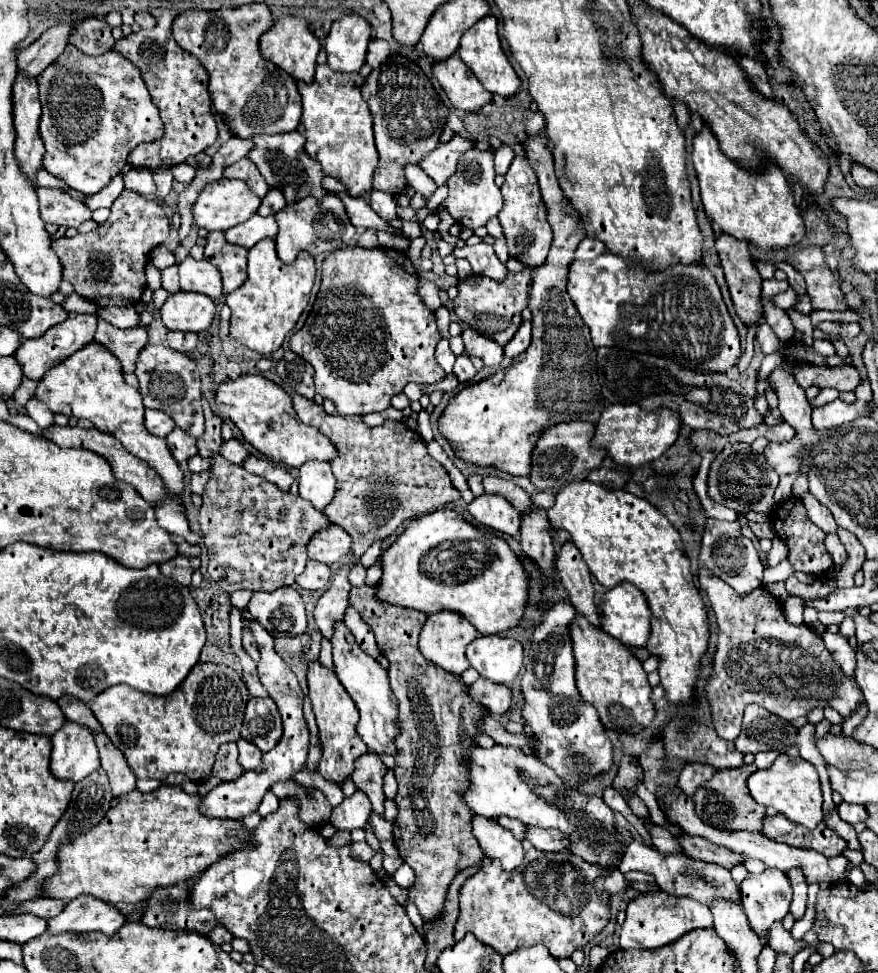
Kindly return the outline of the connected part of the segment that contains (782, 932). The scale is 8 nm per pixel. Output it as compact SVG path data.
M778 920L778 922L774 922L770 926L768 946L772 950L776 950L776 952L784 952L788 956L796 956L806 946L806 942L804 940L794 940L792 934L782 926L782 920Z

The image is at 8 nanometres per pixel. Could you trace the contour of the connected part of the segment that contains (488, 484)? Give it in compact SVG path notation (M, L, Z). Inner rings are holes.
M486 476L486 478L484 478L484 490L486 490L486 492L494 492L494 494L502 494L502 496L508 498L510 504L512 504L516 510L520 510L522 514L532 508L530 496L528 496L518 484L510 482L510 480L500 480L500 478L496 478L496 476Z

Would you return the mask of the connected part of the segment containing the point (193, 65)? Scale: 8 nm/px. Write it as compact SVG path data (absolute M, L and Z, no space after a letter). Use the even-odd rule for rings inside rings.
M148 8L148 12L156 18L156 26L150 30L140 30L136 34L130 34L124 40L116 40L114 50L124 54L128 60L132 60L140 70L142 78L148 86L148 92L152 96L152 102L158 106L162 122L164 122L164 136L162 140L156 140L150 148L150 156L130 156L128 162L136 168L144 166L150 170L156 170L160 166L176 166L184 162L188 156L196 156L204 148L212 146L218 130L216 122L210 112L210 94L208 94L208 74L202 68L200 60L182 48L172 38L170 26L174 20L174 12L166 12L166 8Z

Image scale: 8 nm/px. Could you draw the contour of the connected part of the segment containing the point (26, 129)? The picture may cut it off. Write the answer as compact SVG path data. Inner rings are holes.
M22 76L16 78L14 84L14 128L16 128L16 158L22 166L22 170L34 180L34 174L38 168L42 168L42 154L44 144L38 132L40 124L40 100L38 100L38 78L34 80L22 80Z

